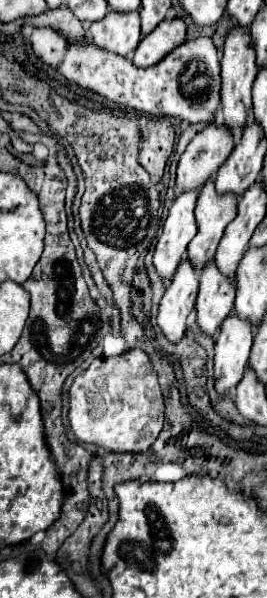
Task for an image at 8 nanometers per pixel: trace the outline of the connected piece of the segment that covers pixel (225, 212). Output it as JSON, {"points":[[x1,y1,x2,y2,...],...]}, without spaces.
{"points":[[214,179,200,191,196,201,198,233,188,245,188,261,194,269,202,269,214,259,226,225,236,217,236,203,236,195,218,195,214,191]]}

